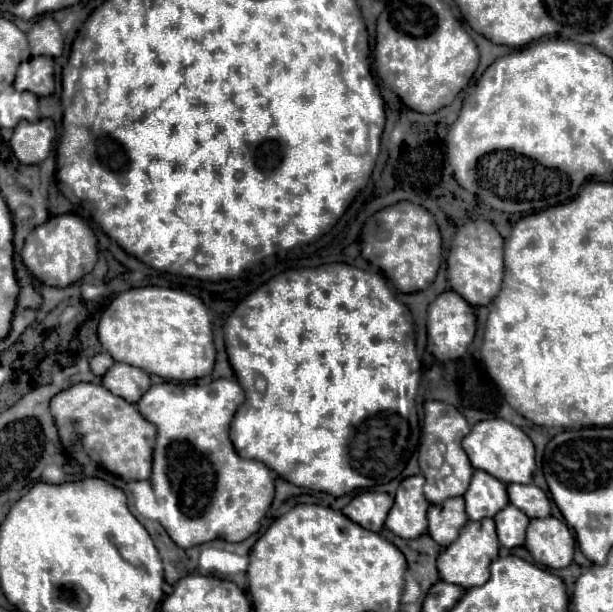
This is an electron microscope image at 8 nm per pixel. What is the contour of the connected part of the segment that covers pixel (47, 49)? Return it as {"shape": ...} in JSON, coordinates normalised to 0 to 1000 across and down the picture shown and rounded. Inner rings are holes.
{"shape":[[[69,26],[52,42],[52,49],[46,52],[46,69],[49,69],[52,92],[91,95],[101,88],[101,78],[104,78],[98,42],[88,36],[85,26]]]}

